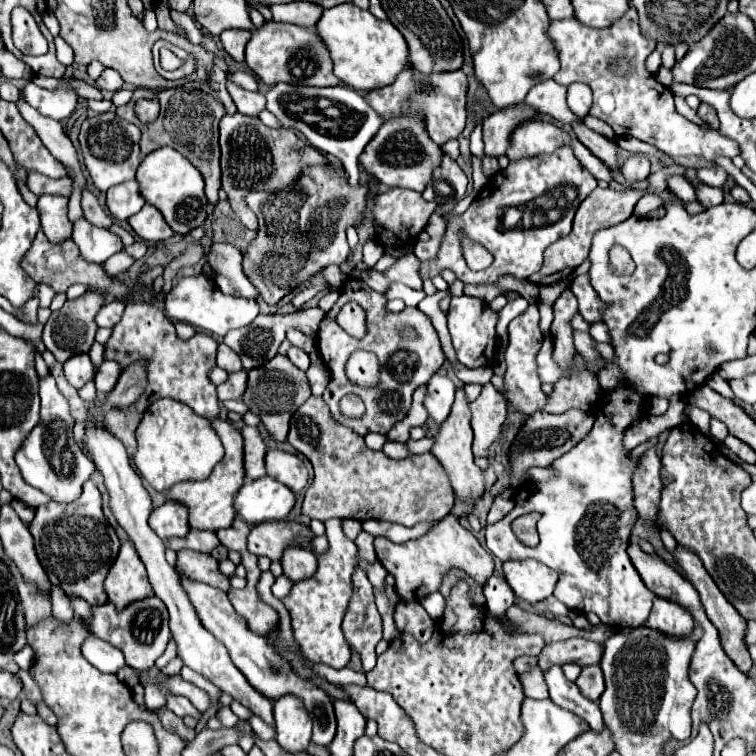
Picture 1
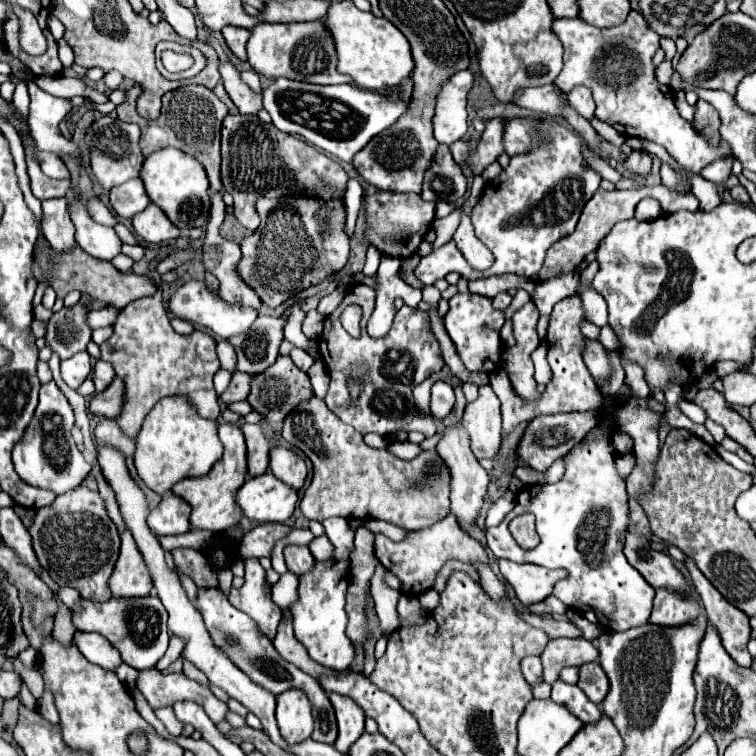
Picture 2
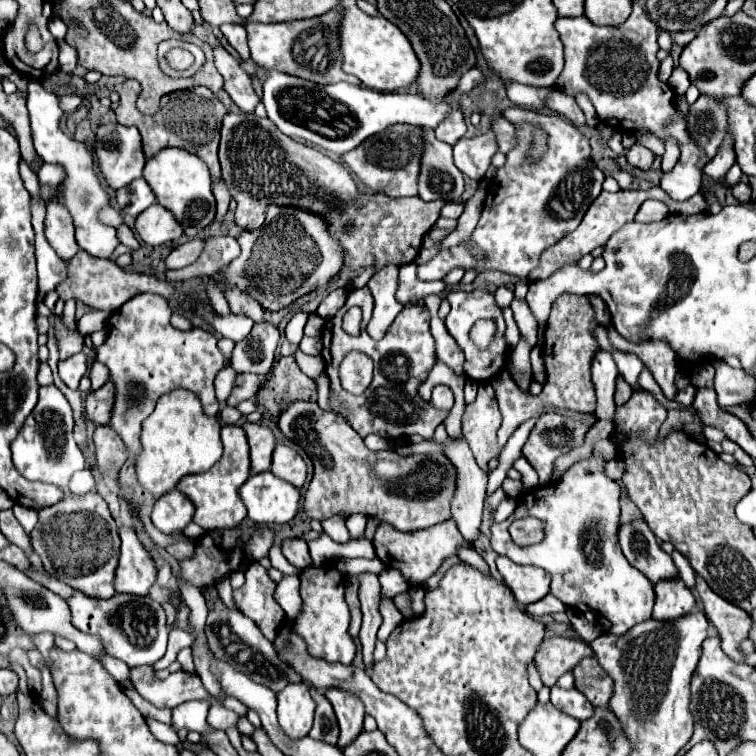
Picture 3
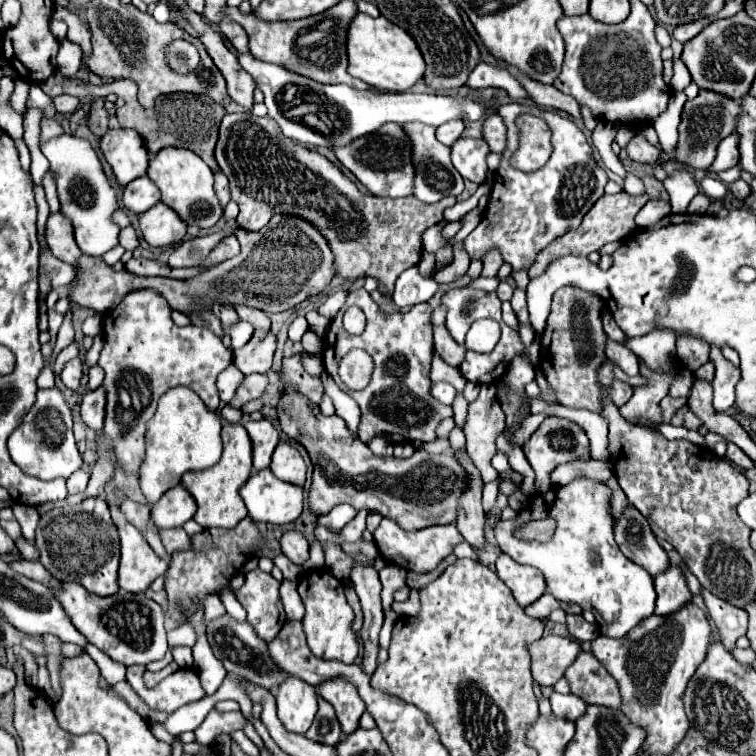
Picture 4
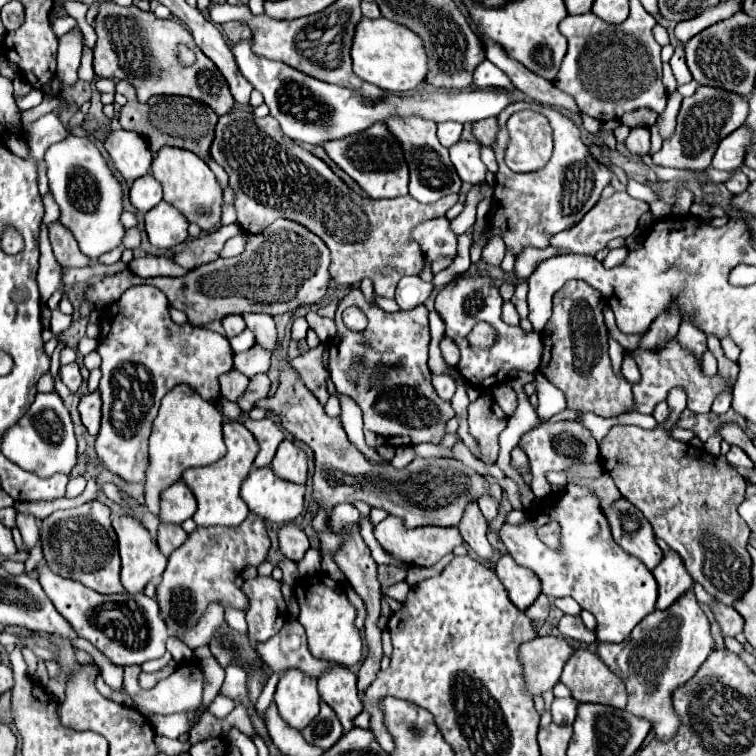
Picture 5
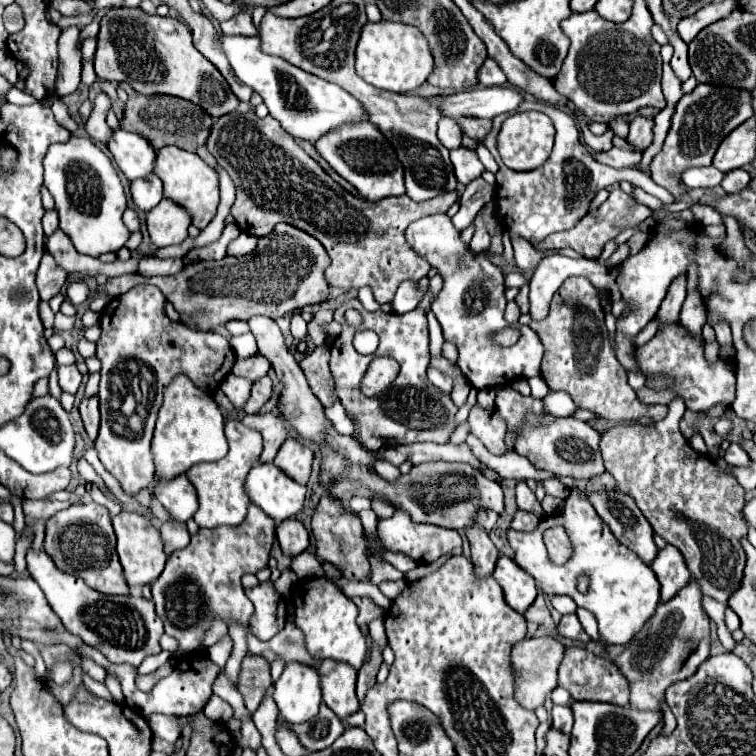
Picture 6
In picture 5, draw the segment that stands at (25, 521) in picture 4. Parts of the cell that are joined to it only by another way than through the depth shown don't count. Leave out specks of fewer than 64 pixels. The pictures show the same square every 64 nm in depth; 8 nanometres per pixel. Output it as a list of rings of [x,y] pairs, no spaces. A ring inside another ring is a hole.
[[[18,514],[18,526],[22,532],[22,542],[24,542],[24,552],[28,552],[40,538],[40,528],[38,528],[38,520],[34,516],[26,516],[26,514]]]

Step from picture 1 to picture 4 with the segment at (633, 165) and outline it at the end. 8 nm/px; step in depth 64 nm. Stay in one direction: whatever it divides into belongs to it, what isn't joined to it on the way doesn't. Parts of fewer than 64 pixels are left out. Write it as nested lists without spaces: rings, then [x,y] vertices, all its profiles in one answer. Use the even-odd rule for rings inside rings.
[[[634,134],[634,138],[626,146],[626,152],[634,162],[642,162],[642,164],[656,162],[656,156],[660,154],[660,150],[656,150],[642,134]]]

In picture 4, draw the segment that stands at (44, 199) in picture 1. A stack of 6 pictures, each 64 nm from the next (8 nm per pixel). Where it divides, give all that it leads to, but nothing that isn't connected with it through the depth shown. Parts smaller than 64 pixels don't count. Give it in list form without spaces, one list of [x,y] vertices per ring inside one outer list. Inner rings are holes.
[[[62,212],[50,214],[48,224],[46,224],[46,240],[48,246],[52,250],[52,254],[66,262],[66,264],[78,264],[82,252],[74,240],[74,232],[72,232],[72,224],[62,216]]]

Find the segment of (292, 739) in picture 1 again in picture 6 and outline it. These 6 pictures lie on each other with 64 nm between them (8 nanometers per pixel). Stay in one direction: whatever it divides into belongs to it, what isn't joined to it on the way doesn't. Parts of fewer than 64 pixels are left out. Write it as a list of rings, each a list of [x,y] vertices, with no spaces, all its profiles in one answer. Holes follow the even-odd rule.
[[[292,662],[286,664],[282,676],[274,682],[274,702],[278,704],[280,718],[288,720],[290,724],[302,724],[318,714],[318,706],[322,702],[322,686],[320,686],[320,674],[318,668],[312,668],[308,664]]]

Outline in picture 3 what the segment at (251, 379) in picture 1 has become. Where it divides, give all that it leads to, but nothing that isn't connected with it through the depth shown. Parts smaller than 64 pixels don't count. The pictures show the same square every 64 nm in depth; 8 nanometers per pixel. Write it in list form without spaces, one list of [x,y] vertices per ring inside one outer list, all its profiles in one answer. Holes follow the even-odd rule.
[[[282,356],[274,366],[272,376],[264,378],[264,386],[260,388],[256,400],[270,412],[280,414],[286,404],[300,398],[316,402],[316,382],[298,368],[294,356]]]

